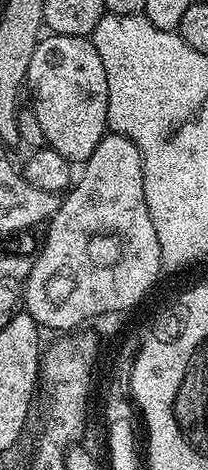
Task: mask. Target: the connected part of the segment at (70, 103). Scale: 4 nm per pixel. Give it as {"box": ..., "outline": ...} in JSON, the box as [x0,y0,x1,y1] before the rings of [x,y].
{"box":[26,34,108,164],"outline":[[[45,34],[30,57],[26,83],[32,86],[30,108],[42,125],[45,144],[62,153],[69,163],[83,164],[108,131],[106,69],[102,69],[102,57],[98,57],[91,38]]]}

